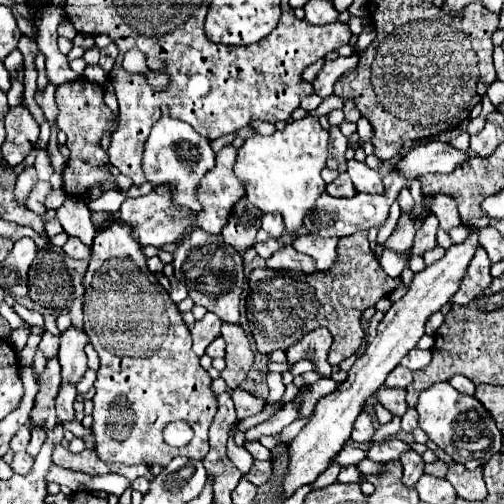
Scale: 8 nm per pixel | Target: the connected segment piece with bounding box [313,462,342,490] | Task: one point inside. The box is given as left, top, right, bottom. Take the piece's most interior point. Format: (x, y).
(329, 476)

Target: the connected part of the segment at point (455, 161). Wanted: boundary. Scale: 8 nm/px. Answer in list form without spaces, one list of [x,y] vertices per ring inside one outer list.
[[[427,142],[421,146],[415,146],[405,158],[397,162],[397,168],[405,172],[405,176],[423,176],[429,172],[453,172],[463,164],[463,160],[469,160],[473,154],[467,150],[459,150],[447,142]]]

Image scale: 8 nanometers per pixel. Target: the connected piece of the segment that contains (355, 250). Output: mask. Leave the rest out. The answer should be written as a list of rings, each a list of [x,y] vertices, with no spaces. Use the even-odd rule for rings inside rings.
[[[355,232],[339,240],[339,260],[325,272],[279,272],[271,268],[253,270],[249,276],[247,318],[257,342],[257,350],[271,354],[273,350],[287,350],[301,340],[307,332],[325,326],[333,334],[333,346],[329,350],[329,364],[337,366],[349,358],[363,340],[363,328],[359,324],[361,310],[373,306],[381,296],[393,292],[401,278],[391,278],[383,272],[373,248],[369,246],[365,232]]]

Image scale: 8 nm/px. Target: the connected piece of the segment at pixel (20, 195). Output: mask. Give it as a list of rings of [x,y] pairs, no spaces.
[[[25,168],[25,170],[19,174],[19,178],[17,178],[17,184],[15,184],[15,190],[13,190],[13,200],[15,200],[17,204],[25,206],[27,196],[29,196],[31,188],[35,186],[35,182],[37,182],[37,172],[35,172],[35,168]]]

